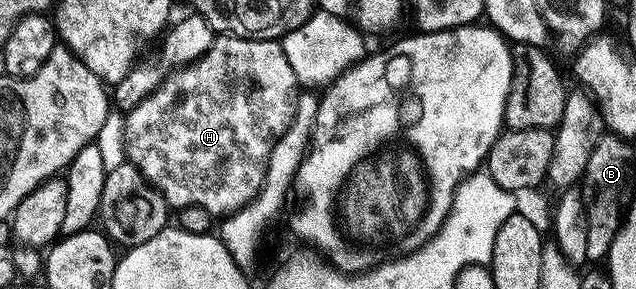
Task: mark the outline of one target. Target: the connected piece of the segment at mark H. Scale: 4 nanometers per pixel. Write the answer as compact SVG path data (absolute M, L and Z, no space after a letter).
M224 35L214 36L212 47L197 61L193 62L192 65L185 65L182 69L174 70L155 92L147 95L147 99L143 99L143 103L139 103L139 107L128 110L124 114L125 156L164 195L165 202L174 210L198 205L214 215L234 213L236 209L243 208L261 189L273 144L278 141L283 135L283 131L291 123L293 111L297 106L298 92L297 76L295 71L291 71L291 63L287 63L287 55L283 55L280 40L268 41L267 39L243 39L242 37L227 37Z

